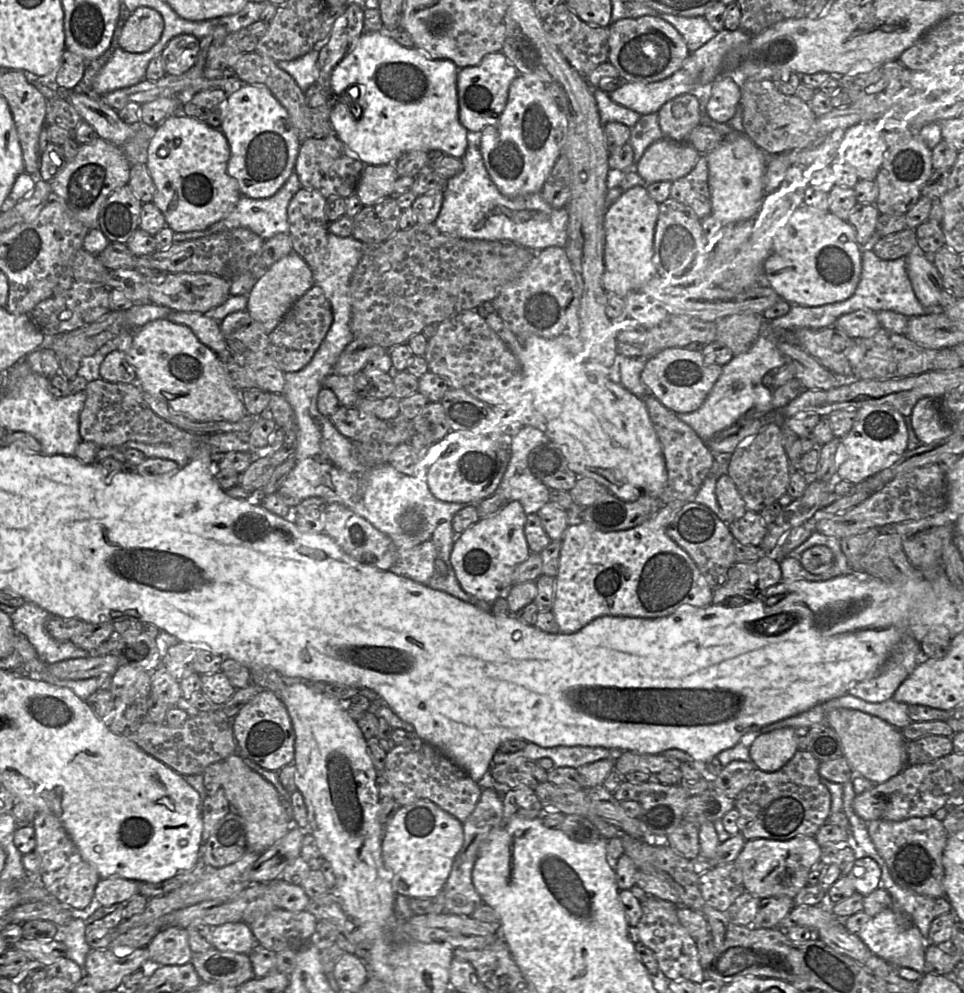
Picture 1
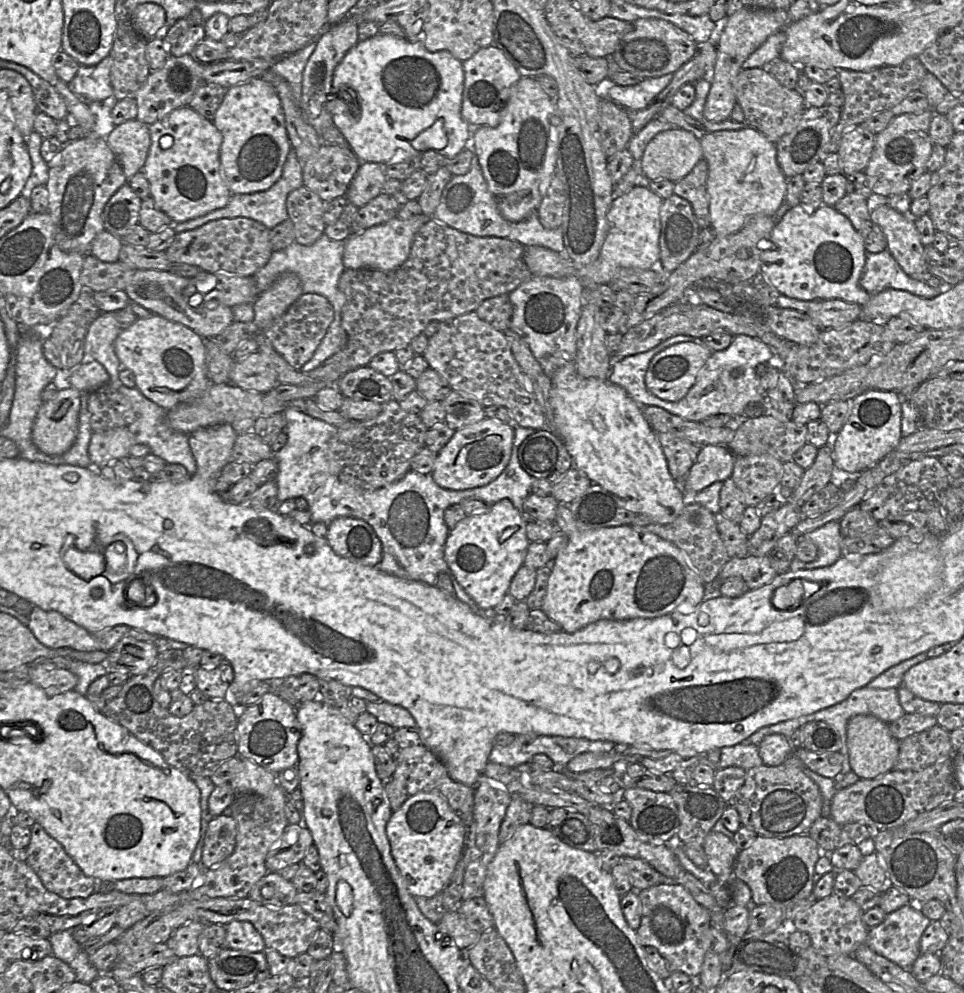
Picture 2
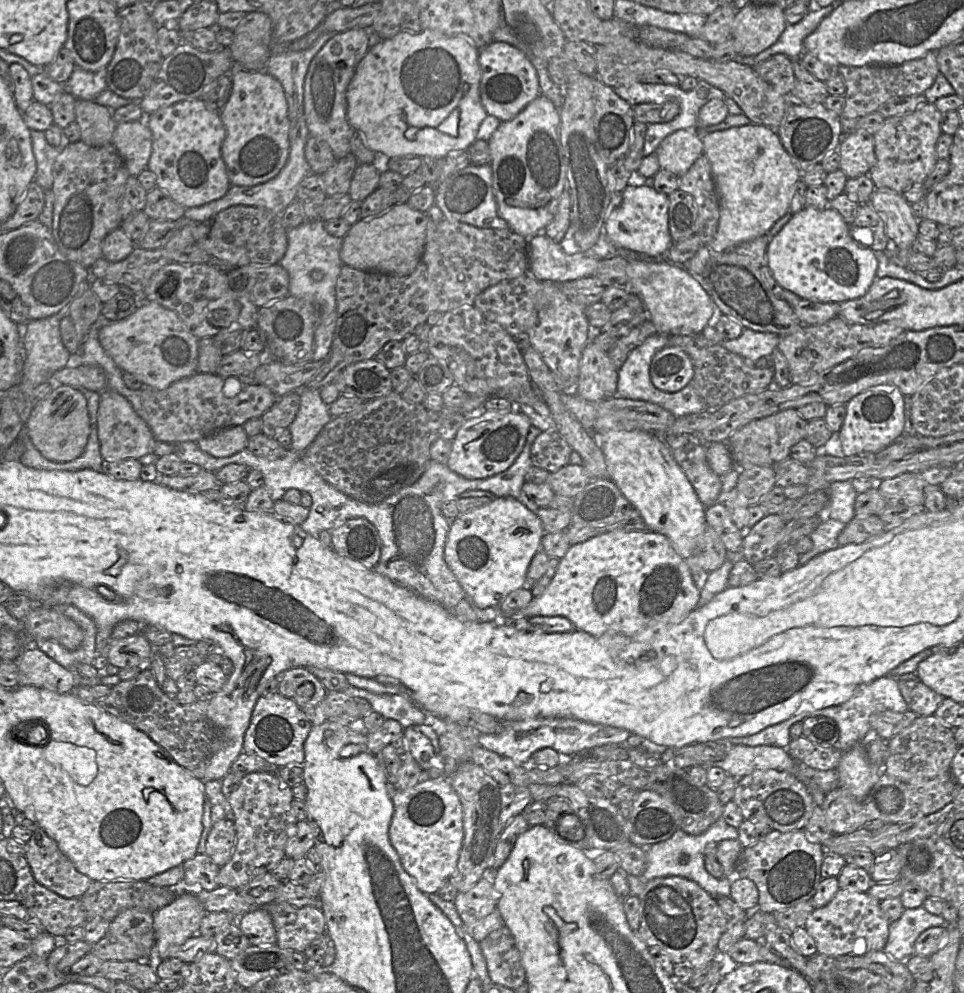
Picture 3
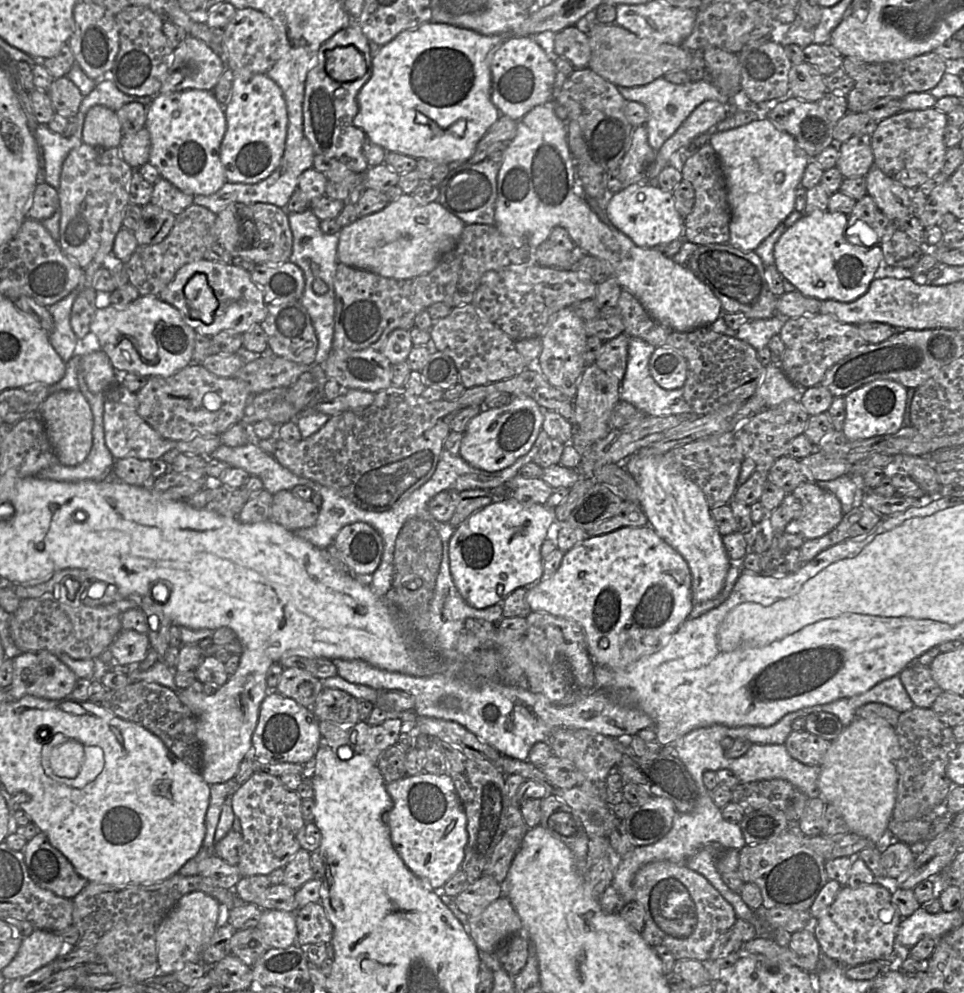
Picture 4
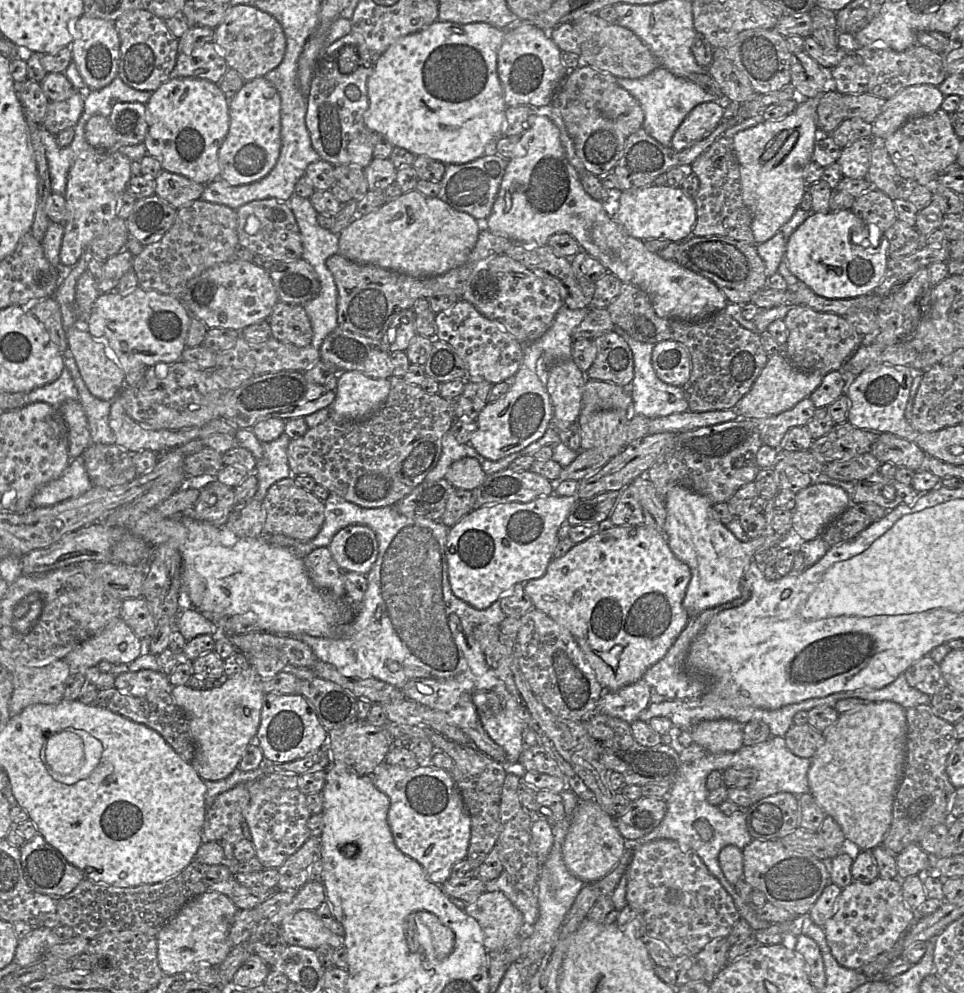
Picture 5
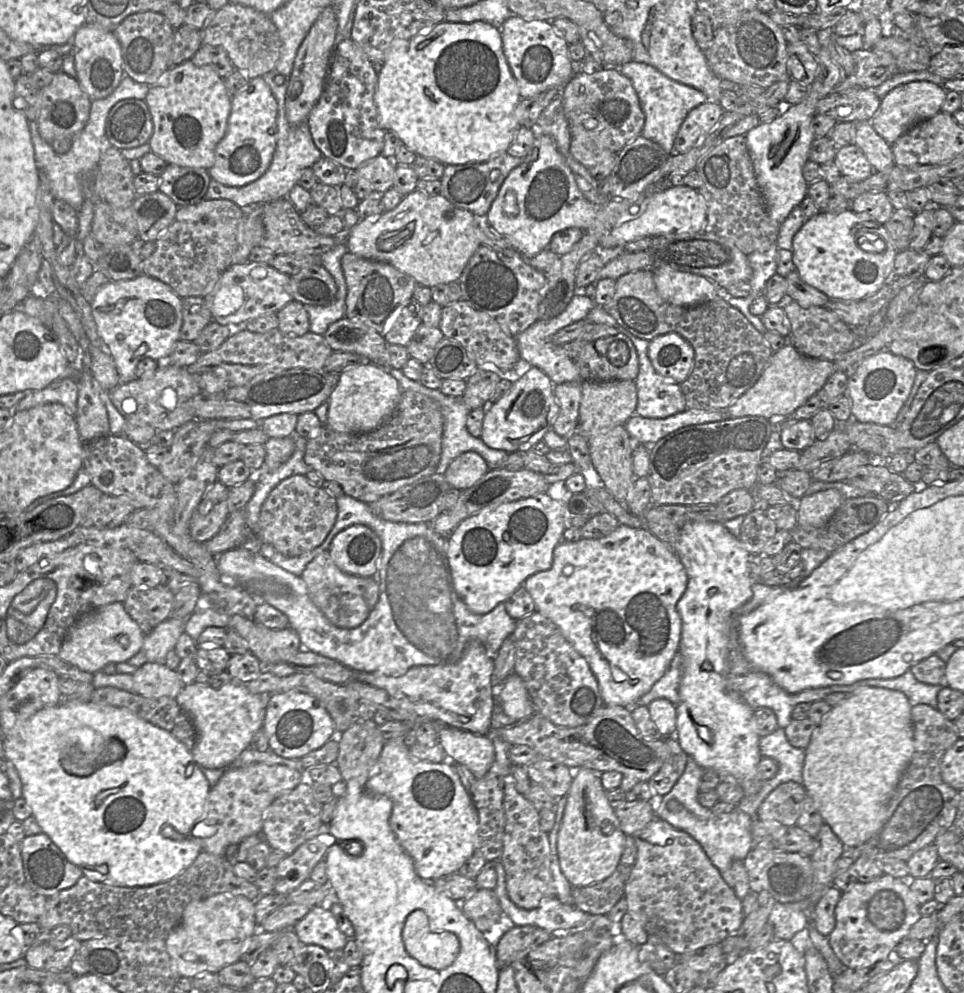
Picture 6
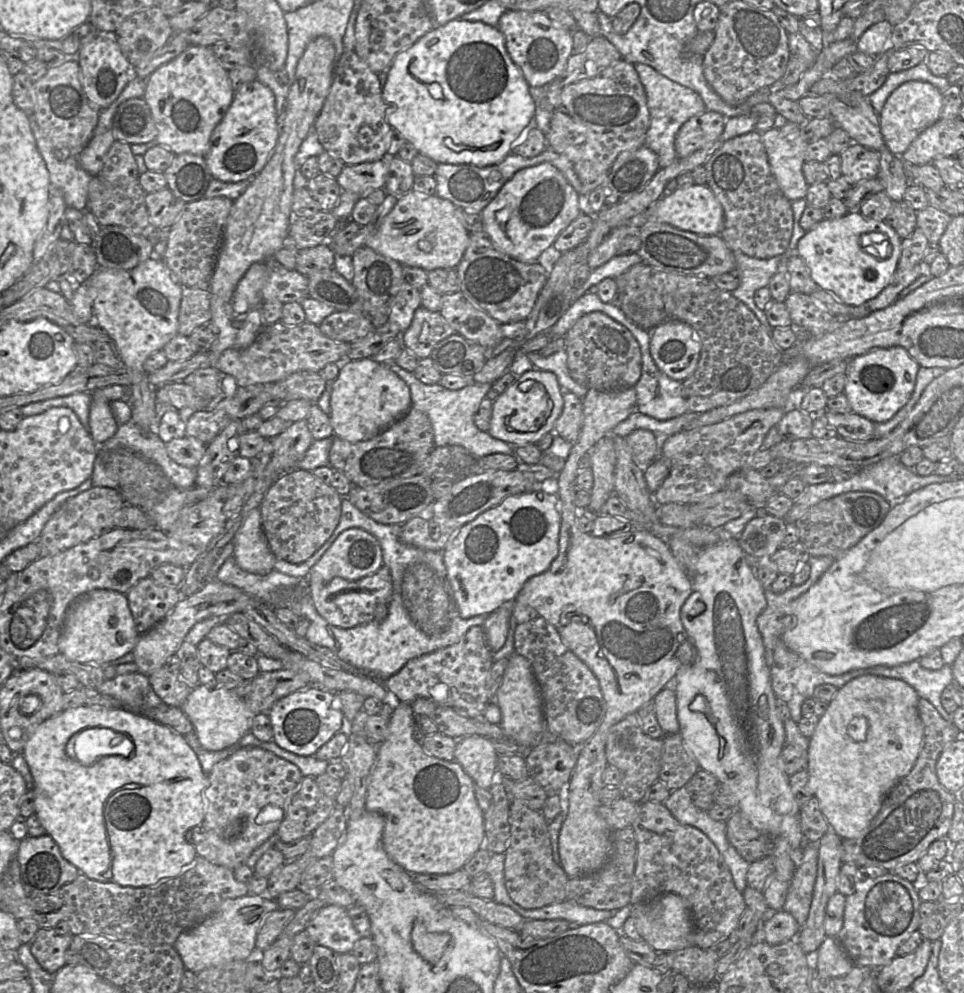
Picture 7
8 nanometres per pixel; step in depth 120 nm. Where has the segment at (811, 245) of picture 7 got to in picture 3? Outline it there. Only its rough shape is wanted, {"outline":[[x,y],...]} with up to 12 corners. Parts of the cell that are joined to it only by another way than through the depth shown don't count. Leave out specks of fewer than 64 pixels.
{"outline":[[804,207],[766,265],[799,297],[864,296],[878,261],[834,209]]}

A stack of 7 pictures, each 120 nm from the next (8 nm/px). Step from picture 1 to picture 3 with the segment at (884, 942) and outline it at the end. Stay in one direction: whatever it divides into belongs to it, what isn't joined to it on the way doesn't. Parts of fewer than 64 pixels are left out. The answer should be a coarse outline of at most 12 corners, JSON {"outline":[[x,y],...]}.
{"outline":[[922,906],[890,923],[883,952],[905,962],[923,931],[945,924]]}

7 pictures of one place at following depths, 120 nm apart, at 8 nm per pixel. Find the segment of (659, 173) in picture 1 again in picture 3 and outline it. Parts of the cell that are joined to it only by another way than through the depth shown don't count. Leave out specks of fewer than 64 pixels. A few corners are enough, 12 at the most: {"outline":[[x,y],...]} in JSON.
{"outline":[[678,130],[656,149],[660,169],[683,176],[703,154],[700,134]]}

